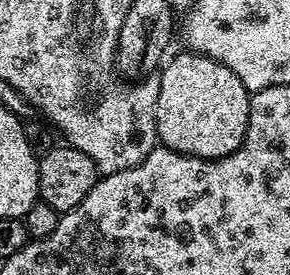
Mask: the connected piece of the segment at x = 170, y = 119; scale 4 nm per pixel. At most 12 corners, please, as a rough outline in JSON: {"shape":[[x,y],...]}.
{"shape":[[204,54],[158,74],[156,132],[224,158],[246,136],[250,91]]}

